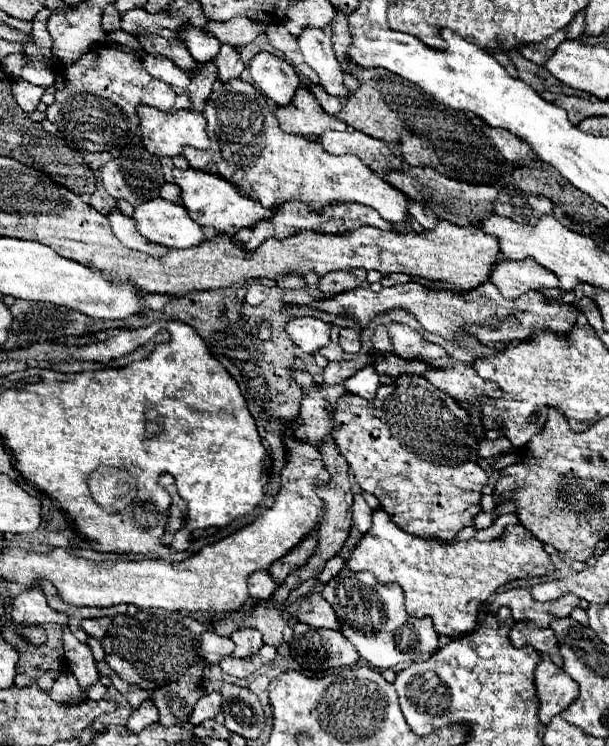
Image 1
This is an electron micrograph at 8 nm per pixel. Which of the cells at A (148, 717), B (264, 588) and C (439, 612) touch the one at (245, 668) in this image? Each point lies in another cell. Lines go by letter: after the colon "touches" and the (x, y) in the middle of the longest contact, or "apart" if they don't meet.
A: apart
B: apart
C: apart

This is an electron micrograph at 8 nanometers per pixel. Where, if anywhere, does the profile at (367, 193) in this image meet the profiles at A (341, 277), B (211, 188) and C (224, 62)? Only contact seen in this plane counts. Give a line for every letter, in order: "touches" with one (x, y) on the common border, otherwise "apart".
A: apart
B: touches (231, 184)
C: touches (227, 81)

